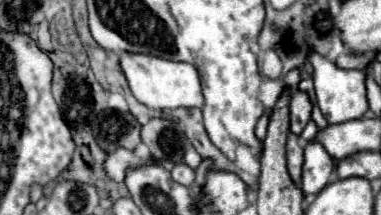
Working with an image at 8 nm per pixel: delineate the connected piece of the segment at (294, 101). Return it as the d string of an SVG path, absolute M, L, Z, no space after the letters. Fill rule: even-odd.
M294 90L290 94L288 110L290 110L290 132L298 136L312 118L312 100L310 100L310 96L302 90Z

